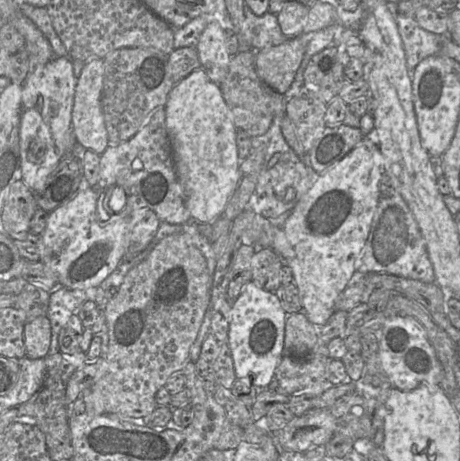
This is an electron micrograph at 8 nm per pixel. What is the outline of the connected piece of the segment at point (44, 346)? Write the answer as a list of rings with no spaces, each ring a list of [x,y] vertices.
[[[47,316],[28,320],[24,326],[26,356],[31,359],[45,358],[51,344],[51,324]]]

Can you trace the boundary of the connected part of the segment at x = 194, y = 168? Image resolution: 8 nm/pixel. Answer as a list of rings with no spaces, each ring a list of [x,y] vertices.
[[[202,67],[174,84],[164,110],[175,171],[192,221],[213,224],[223,216],[240,179],[241,159],[238,155],[236,139],[238,129],[234,124],[233,114],[223,98],[219,85],[209,79]]]

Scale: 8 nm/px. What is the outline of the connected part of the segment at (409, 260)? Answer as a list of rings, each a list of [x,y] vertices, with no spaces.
[[[398,193],[380,198],[366,243],[356,260],[356,272],[386,273],[425,283],[435,283],[433,266],[424,238],[413,213]]]

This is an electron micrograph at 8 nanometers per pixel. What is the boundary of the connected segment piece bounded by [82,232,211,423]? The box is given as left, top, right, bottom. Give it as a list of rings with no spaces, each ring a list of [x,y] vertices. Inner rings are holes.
[[[182,232],[172,233],[161,239],[152,249],[148,250],[145,258],[134,265],[125,275],[118,292],[114,297],[108,300],[104,307],[106,327],[108,330],[108,352],[103,357],[101,355],[101,367],[92,383],[83,391],[83,402],[86,411],[96,414],[121,414],[135,421],[147,423],[152,412],[158,406],[155,402],[155,394],[160,388],[164,388],[166,382],[176,373],[184,370],[189,359],[189,352],[192,344],[197,338],[201,324],[203,323],[207,309],[209,309],[211,297],[211,276],[207,268],[207,263],[201,252],[193,244],[190,237]]]

